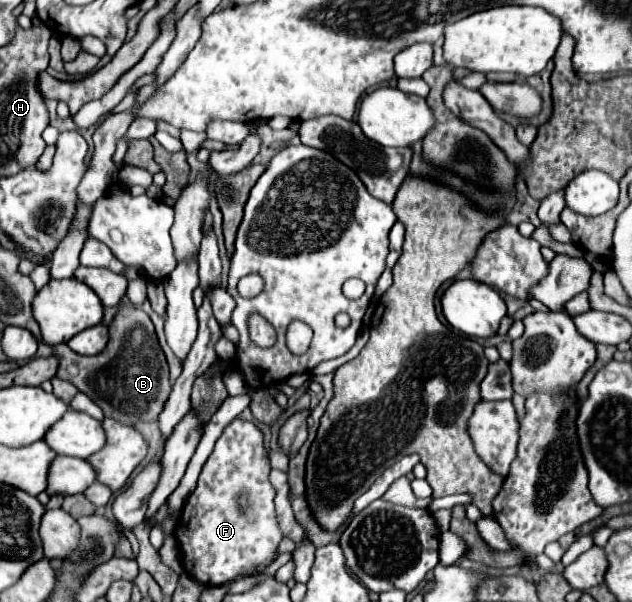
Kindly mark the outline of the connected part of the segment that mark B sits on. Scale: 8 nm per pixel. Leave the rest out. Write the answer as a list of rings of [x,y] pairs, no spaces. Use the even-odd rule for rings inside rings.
[[[124,296],[118,304],[118,312],[114,320],[110,322],[110,332],[120,336],[110,336],[110,344],[106,346],[106,352],[96,356],[76,356],[70,348],[64,350],[64,346],[54,346],[54,356],[58,348],[58,376],[62,380],[70,380],[78,390],[82,390],[86,396],[90,396],[104,412],[104,416],[114,418],[122,424],[134,426],[136,422],[154,420],[170,394],[168,384],[168,364],[164,358],[164,352],[160,348],[158,352],[158,338],[154,334],[154,324],[150,322],[148,314],[134,308],[134,304]]]

